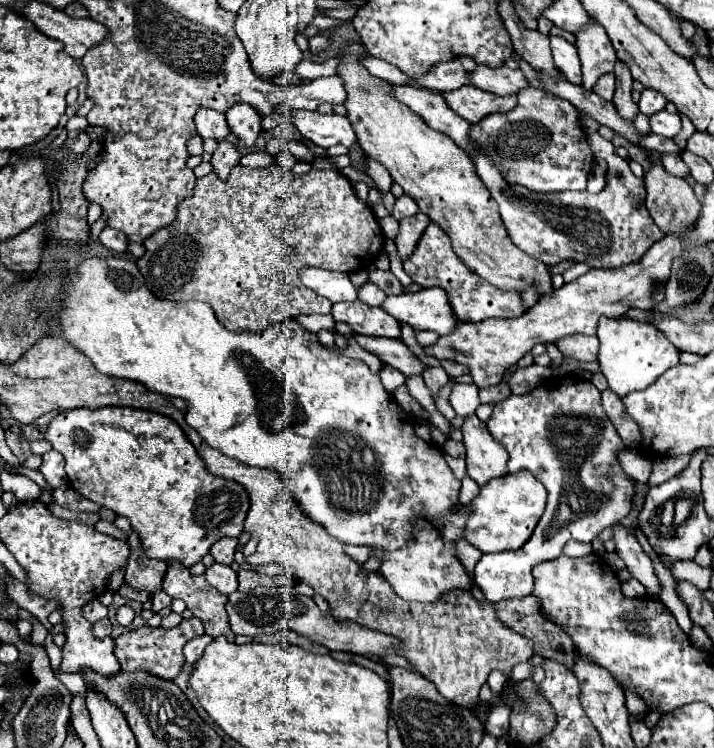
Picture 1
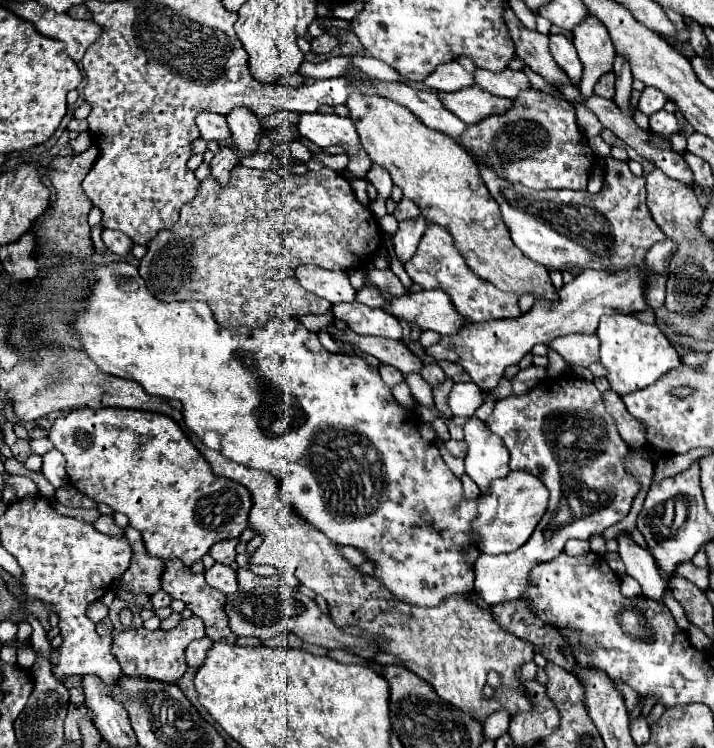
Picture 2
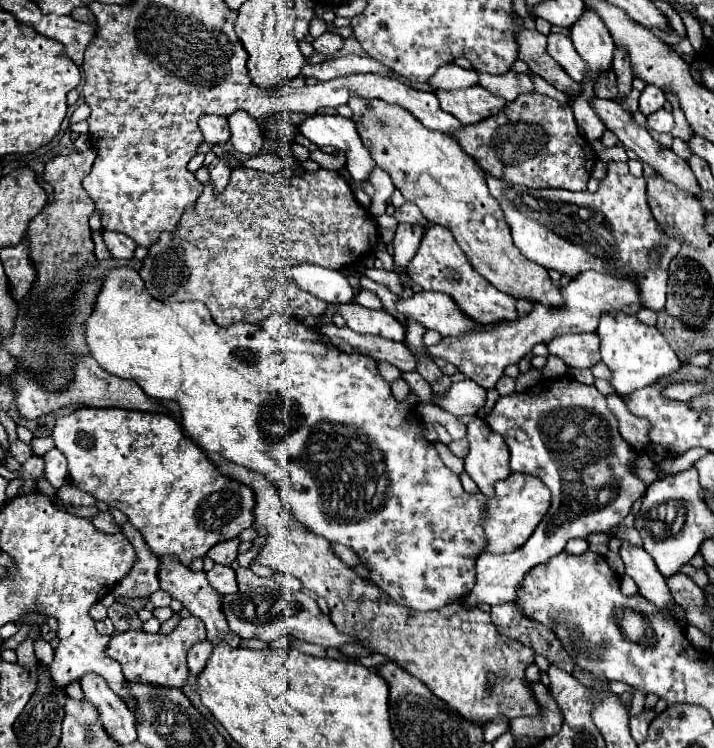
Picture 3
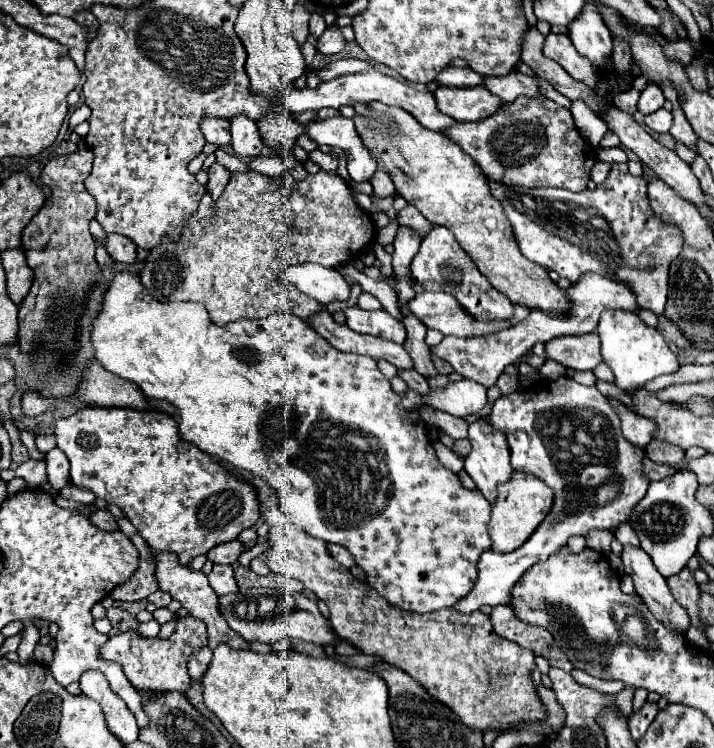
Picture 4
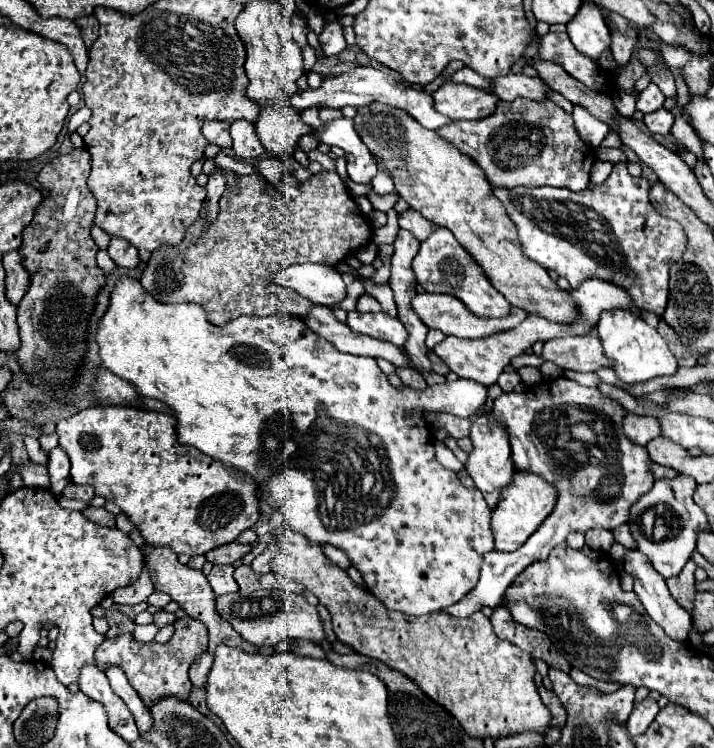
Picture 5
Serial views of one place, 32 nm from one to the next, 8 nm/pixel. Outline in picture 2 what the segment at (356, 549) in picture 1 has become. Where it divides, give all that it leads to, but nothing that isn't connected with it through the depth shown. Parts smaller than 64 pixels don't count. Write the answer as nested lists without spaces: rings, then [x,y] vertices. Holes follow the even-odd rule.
[[[340,546],[340,552],[342,552],[342,556],[344,556],[350,564],[354,564],[354,566],[360,566],[360,564],[364,562],[364,556],[362,556],[360,552],[356,552],[354,548],[350,548],[350,546]]]

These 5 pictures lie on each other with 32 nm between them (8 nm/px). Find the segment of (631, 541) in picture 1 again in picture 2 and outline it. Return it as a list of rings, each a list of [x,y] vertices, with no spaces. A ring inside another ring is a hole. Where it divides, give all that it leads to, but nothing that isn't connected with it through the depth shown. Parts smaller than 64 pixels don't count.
[[[618,534],[616,538],[618,538],[618,554],[626,564],[626,574],[640,584],[642,594],[646,598],[662,602],[668,586],[666,580],[660,576],[652,554],[634,544],[626,534]]]

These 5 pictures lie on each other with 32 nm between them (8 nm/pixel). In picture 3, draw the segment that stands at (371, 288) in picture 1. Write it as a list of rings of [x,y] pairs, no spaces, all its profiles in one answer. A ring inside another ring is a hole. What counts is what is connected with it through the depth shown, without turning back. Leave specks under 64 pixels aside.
[[[362,290],[362,292],[358,294],[356,302],[358,302],[360,306],[364,306],[364,308],[370,308],[370,310],[382,308],[382,302],[378,300],[378,296],[374,296],[374,294],[372,294],[372,292],[368,292],[368,290]]]

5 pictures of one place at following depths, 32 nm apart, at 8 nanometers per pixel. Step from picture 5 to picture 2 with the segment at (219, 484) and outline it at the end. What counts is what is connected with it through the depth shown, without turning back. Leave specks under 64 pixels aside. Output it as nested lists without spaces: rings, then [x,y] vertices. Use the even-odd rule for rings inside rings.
[[[78,408],[58,416],[48,438],[66,456],[76,490],[126,514],[140,530],[148,554],[156,558],[180,558],[184,566],[192,566],[216,542],[238,538],[248,528],[252,508],[248,488],[216,476],[182,428],[164,414]]]

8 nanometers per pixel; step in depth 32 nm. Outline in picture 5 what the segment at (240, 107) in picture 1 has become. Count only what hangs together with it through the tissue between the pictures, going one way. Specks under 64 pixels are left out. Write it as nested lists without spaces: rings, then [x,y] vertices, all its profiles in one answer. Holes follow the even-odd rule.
[[[238,120],[230,126],[230,134],[232,134],[232,150],[238,158],[244,158],[244,160],[256,160],[264,154],[264,148],[256,136],[256,130],[254,130],[254,124],[252,122],[246,122],[246,120]]]

